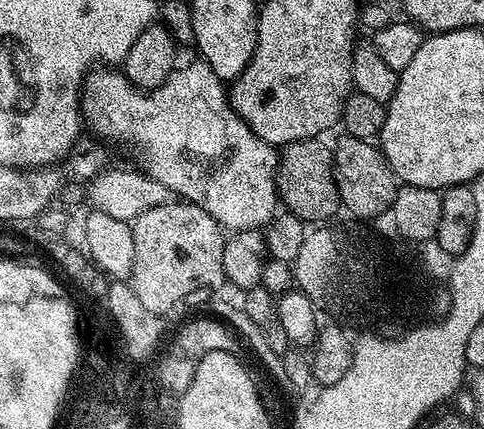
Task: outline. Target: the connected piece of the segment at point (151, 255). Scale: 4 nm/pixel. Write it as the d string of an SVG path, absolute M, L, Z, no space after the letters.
M172 200L157 208L149 208L149 212L141 212L141 216L137 216L134 222L130 223L130 227L133 232L133 268L129 284L133 292L137 292L141 304L149 308L149 312L176 309L193 289L224 285L221 256L225 230L217 220L213 220L213 216L209 216L209 212L205 212L205 208L197 208L192 202Z

